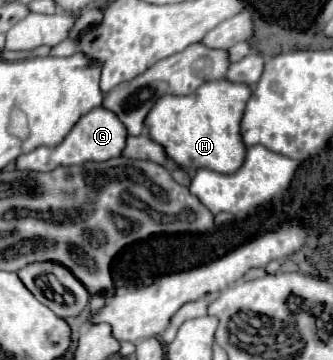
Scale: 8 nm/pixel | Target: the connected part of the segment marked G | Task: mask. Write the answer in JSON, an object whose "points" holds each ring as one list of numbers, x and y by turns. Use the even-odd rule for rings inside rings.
{"points":[[95,107,93,111,85,113,79,117,71,133,63,139,61,145,57,147,35,147,29,153,23,153,17,159,17,169,27,169,27,171,53,171,61,165,81,165,87,161,109,161,113,157,119,157,121,151,125,149,125,139,127,139,127,129,117,121,115,113,109,113,105,107]]}

